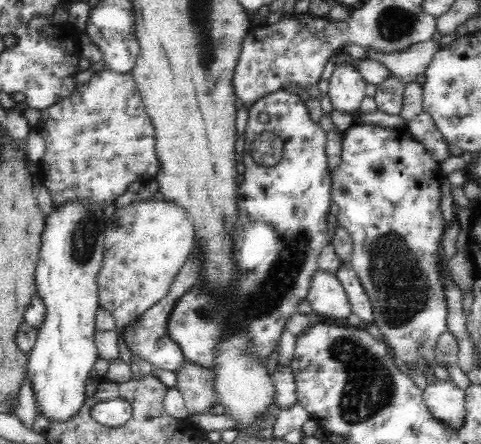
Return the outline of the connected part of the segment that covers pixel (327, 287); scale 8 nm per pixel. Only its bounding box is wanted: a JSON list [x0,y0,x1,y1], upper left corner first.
[307,269,351,319]

